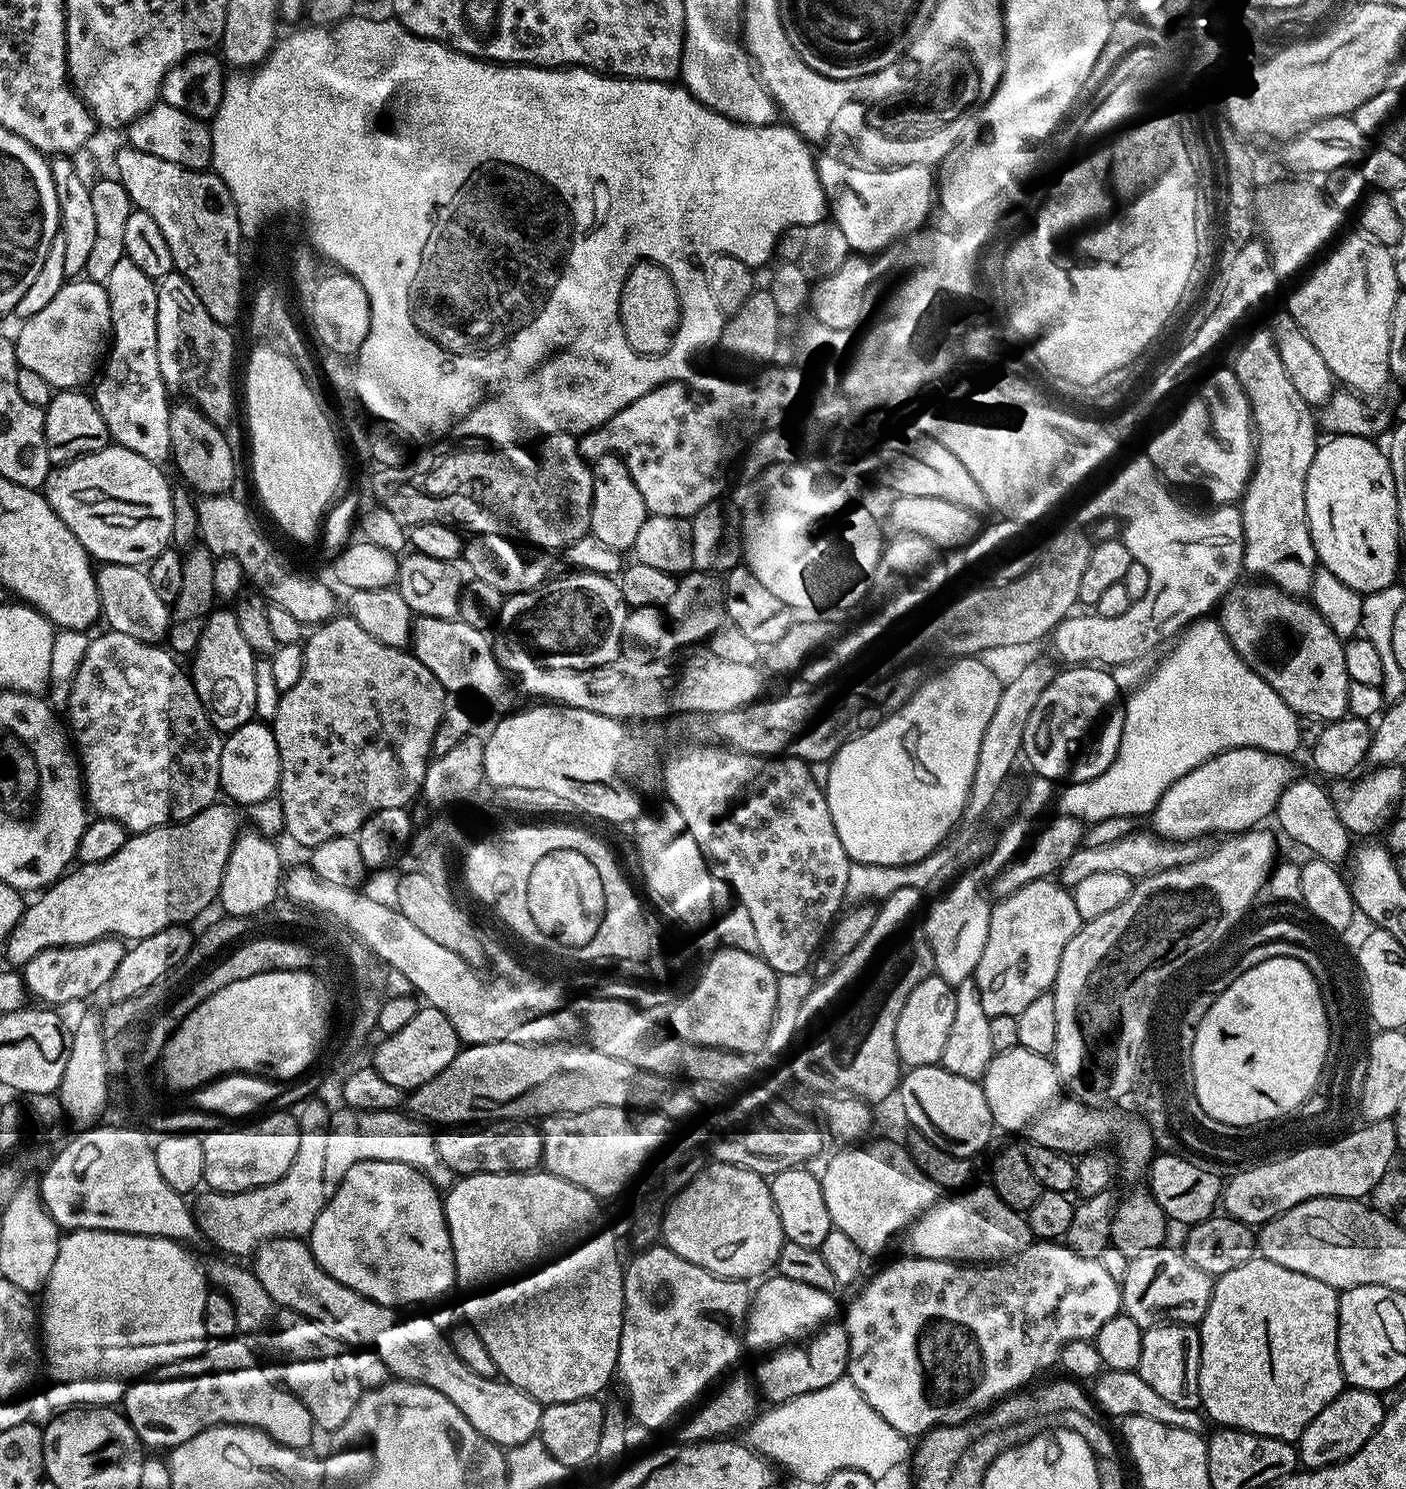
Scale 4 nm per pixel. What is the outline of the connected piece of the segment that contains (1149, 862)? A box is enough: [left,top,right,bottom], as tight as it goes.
[1058,834,1202,890]

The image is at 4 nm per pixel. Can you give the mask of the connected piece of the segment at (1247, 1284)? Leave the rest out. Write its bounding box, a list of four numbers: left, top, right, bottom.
[1198,1258,1346,1441]

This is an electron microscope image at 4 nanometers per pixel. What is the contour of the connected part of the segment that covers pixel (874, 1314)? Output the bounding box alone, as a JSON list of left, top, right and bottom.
[842,1242,1121,1438]

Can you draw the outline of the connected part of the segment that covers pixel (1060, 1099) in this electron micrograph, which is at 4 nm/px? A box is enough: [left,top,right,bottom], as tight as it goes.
[982,1047,1154,1173]

